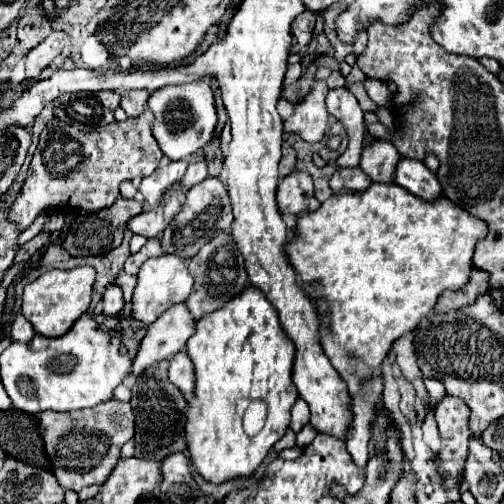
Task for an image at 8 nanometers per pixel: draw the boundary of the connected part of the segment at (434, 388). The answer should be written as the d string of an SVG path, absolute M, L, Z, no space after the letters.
M424 378L424 384L426 384L426 390L428 390L428 394L430 394L430 406L434 408L434 404L446 394L446 390L444 390L444 384L440 382L440 380L434 380L434 378Z

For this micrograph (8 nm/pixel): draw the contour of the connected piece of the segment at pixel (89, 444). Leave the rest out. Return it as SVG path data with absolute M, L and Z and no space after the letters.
M110 400L108 404L76 412L48 410L40 414L40 434L52 462L52 474L64 488L74 492L80 492L86 486L102 486L120 462L120 450L134 432L136 418L132 406L120 400Z

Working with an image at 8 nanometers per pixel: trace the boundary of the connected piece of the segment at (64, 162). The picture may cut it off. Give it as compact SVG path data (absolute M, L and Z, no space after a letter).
M146 108L138 118L126 118L126 122L114 120L96 132L80 132L54 118L40 134L30 174L8 210L8 218L16 220L20 228L28 228L38 212L48 206L74 206L86 212L98 212L112 206L120 196L120 182L150 176L164 156L152 136L152 120L152 110Z

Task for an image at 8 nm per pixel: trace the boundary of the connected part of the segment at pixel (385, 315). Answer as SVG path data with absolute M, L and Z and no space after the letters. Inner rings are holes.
M372 184L364 192L338 192L322 206L298 220L296 236L288 244L288 258L294 266L304 292L318 300L318 314L322 322L320 342L326 348L326 356L338 368L340 376L348 384L352 394L352 436L346 440L346 450L358 468L366 470L370 452L370 424L376 414L376 406L382 398L382 380L380 380L380 362L388 354L392 342L402 334L414 330L418 322L432 312L440 294L444 290L462 290L468 284L472 274L472 256L474 248L488 234L488 224L446 196L438 196L428 202L412 192L404 190L398 184ZM318 280L320 288L312 290L310 282Z

